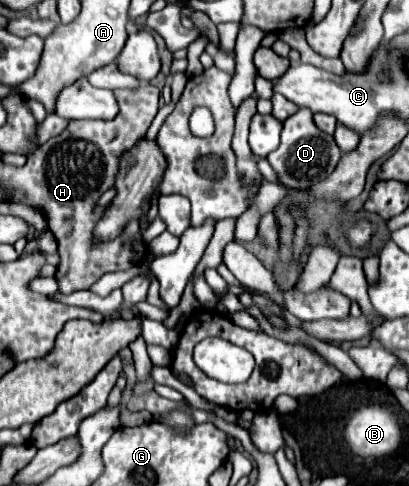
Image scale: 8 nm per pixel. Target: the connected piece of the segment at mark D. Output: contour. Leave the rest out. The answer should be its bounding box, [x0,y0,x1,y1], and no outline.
[268,108,342,188]

